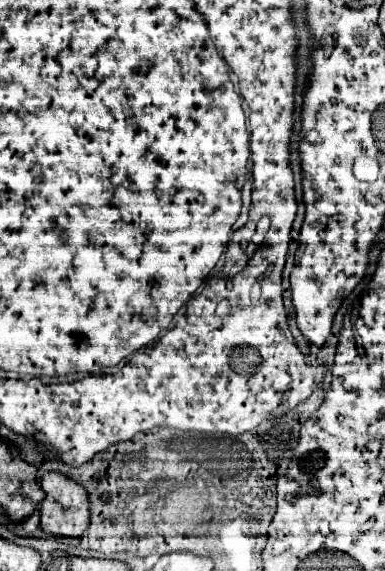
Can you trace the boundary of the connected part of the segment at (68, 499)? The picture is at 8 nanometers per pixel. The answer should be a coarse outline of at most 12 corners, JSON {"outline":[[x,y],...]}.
{"outline":[[59,472],[41,478],[41,528],[79,538],[89,526],[81,484]]}

